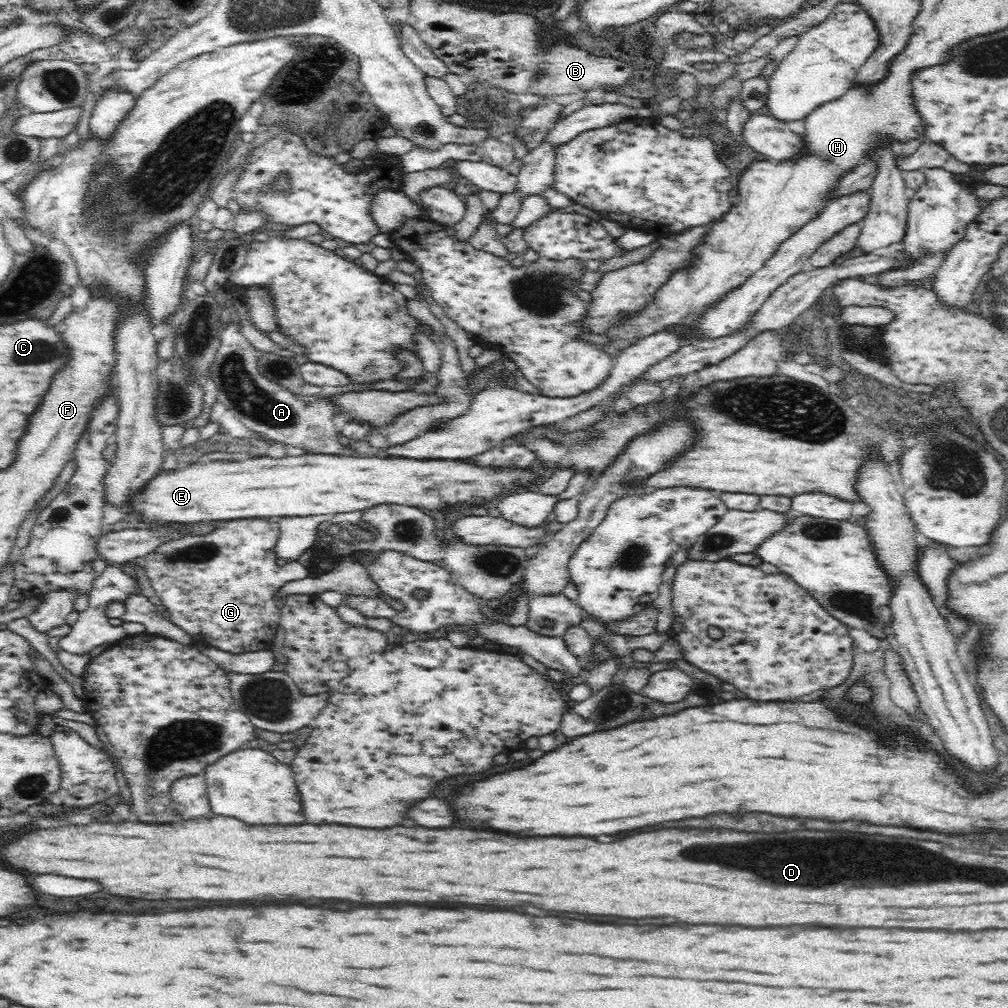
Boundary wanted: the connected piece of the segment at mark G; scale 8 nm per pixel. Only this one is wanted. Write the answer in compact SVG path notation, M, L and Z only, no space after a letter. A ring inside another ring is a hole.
M254 519L224 521L210 534L184 534L176 540L157 546L154 552L144 557L146 576L152 590L166 606L170 614L169 619L189 635L206 638L206 644L215 646L220 655L270 649L272 637L279 628L275 590L283 582L300 580L311 575L309 569L299 561L290 561L285 565L277 564L278 558L271 550L276 539L276 524L265 524Z

